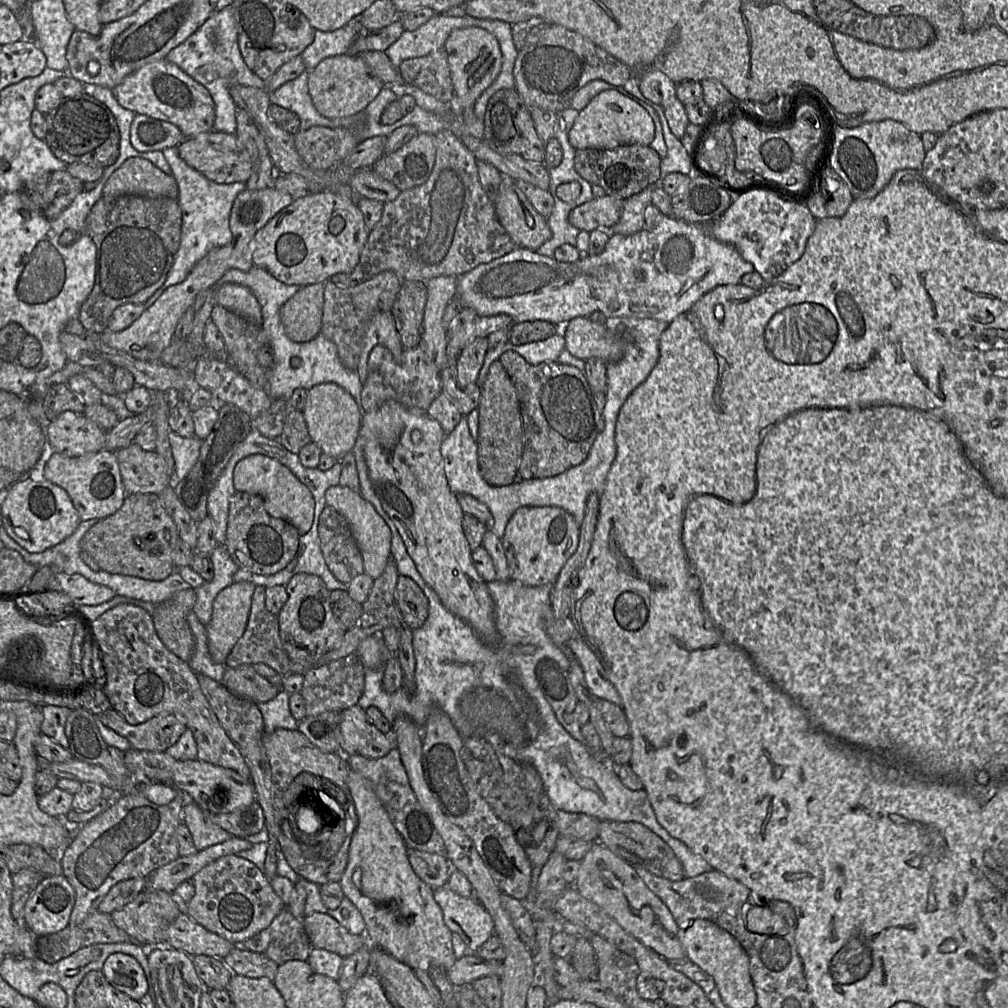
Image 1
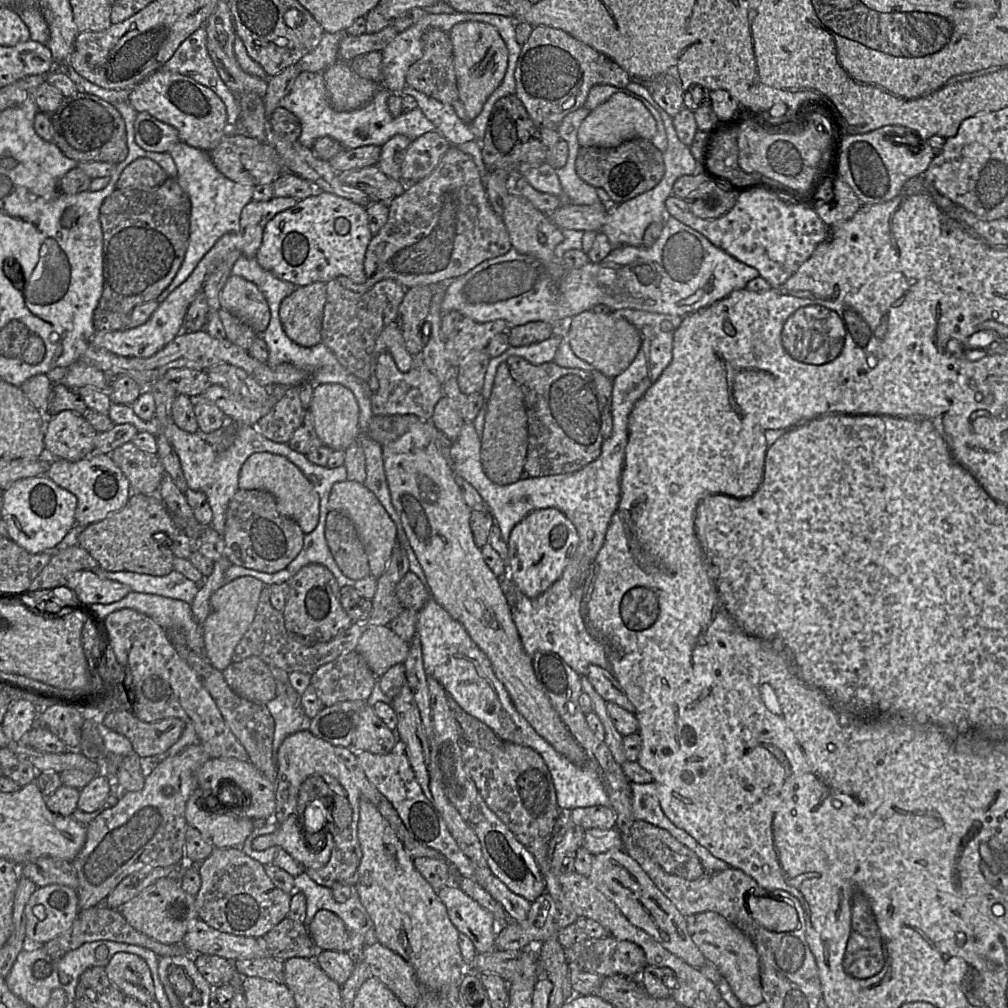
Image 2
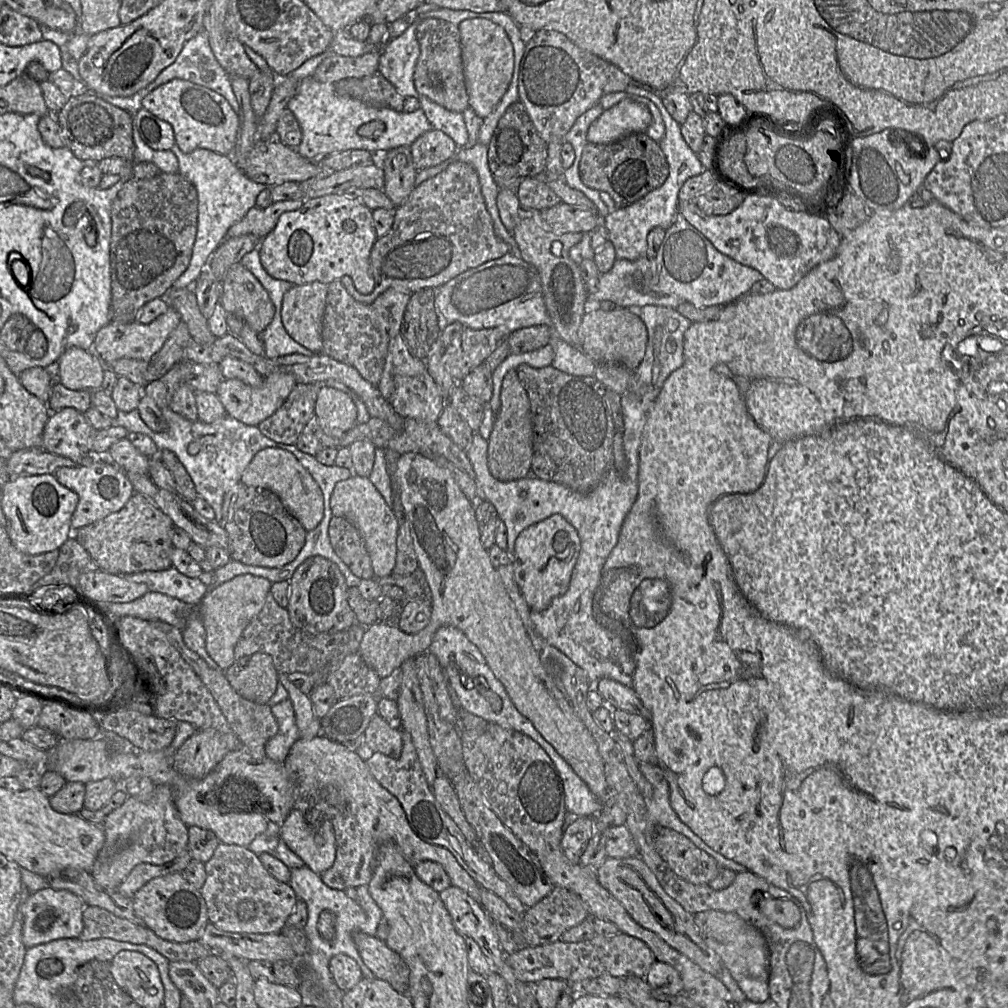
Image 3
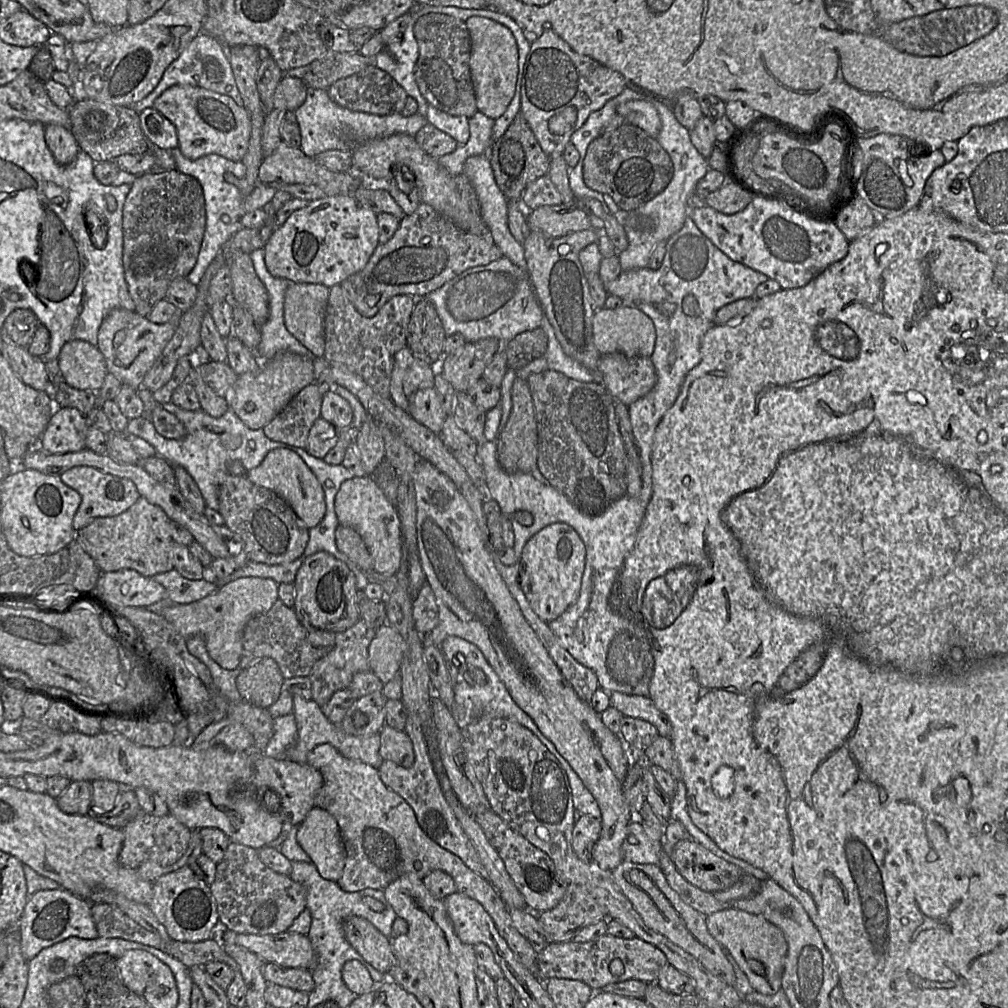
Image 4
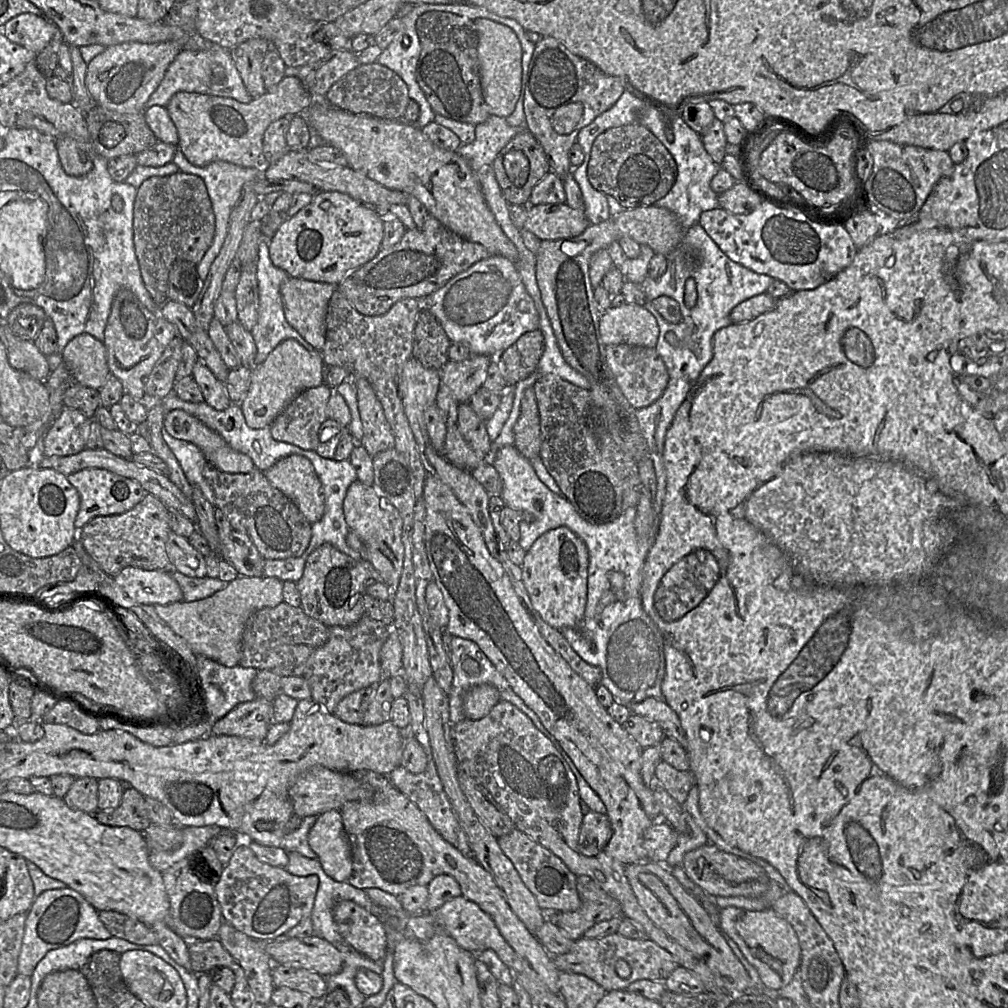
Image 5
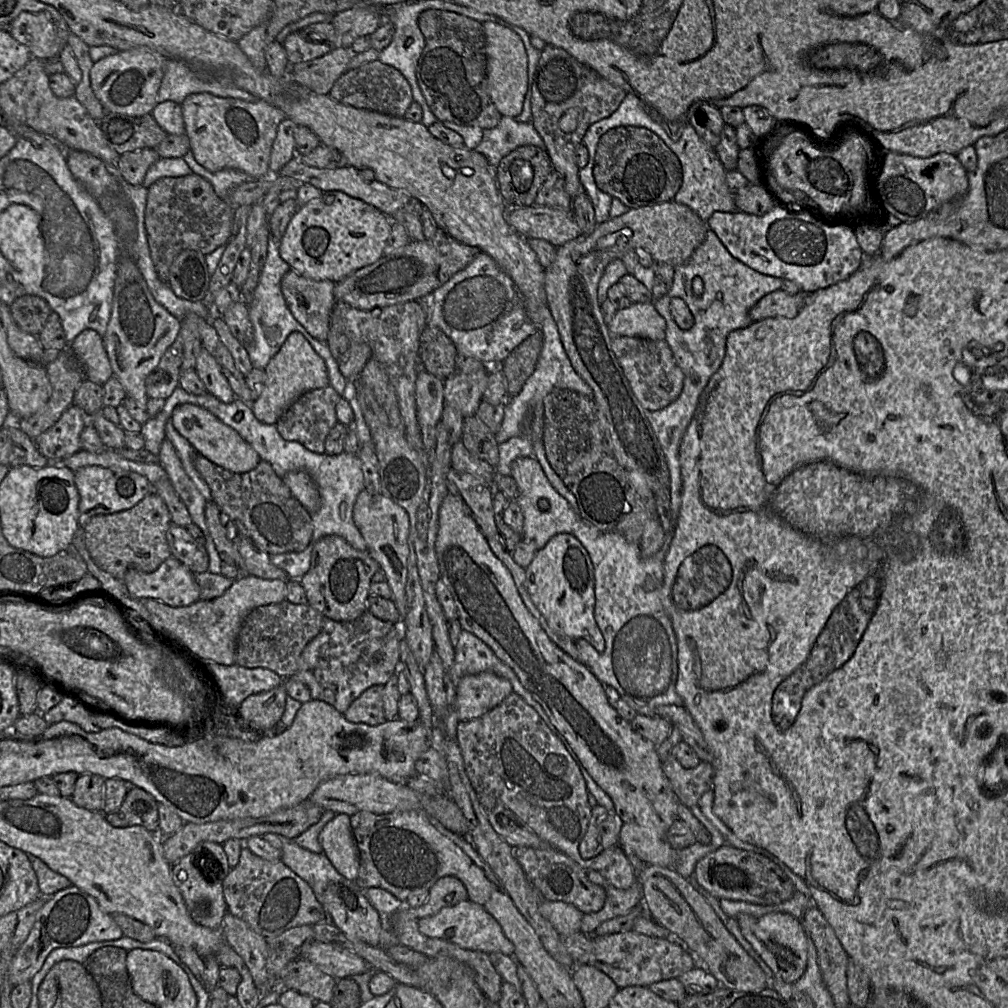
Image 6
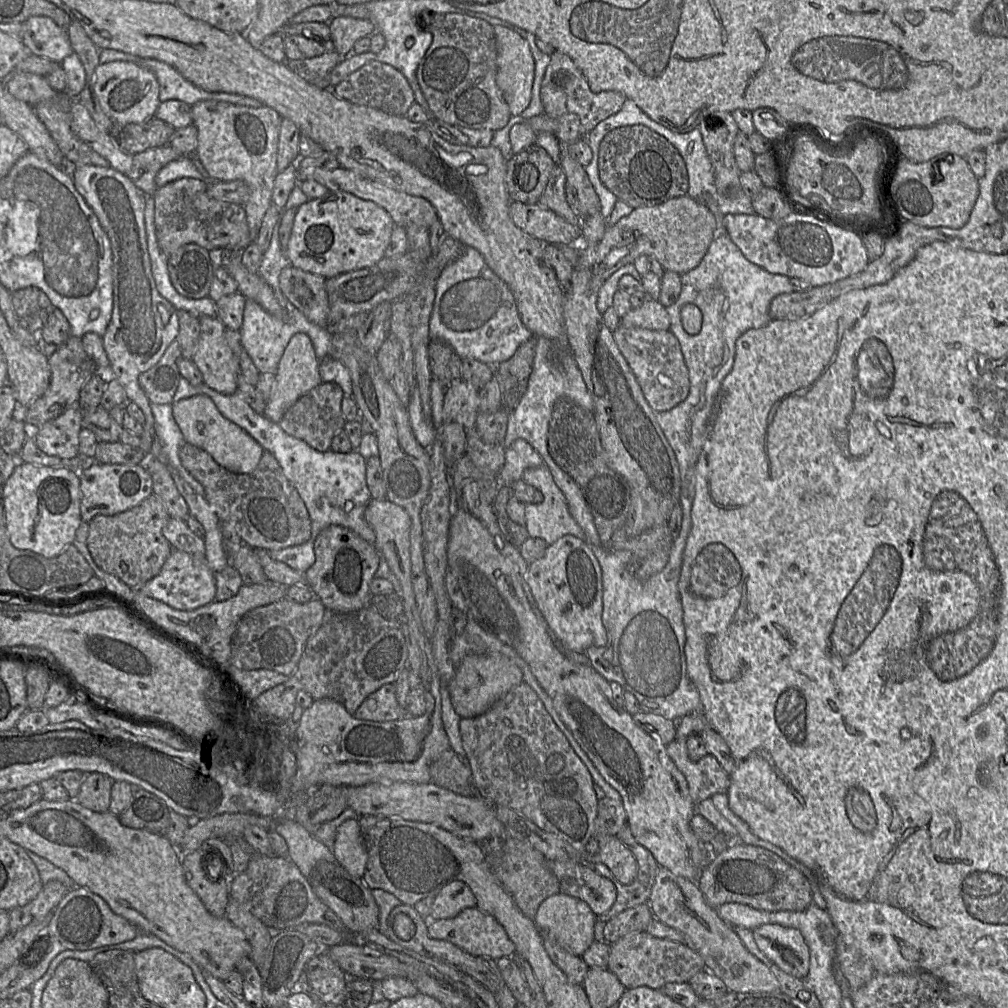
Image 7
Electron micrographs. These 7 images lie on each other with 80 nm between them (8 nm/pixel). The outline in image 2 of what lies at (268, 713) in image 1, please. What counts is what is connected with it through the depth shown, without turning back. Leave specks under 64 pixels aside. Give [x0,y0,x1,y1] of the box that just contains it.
[266,687,309,764]

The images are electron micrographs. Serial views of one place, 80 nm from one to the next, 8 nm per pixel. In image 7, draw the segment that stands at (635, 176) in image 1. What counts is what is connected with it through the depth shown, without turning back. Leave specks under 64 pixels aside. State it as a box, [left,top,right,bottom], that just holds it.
[598,125,688,206]

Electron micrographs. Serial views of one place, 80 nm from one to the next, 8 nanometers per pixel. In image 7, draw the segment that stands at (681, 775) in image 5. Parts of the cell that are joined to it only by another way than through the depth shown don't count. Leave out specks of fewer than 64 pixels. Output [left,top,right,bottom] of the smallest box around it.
[666,738,729,805]

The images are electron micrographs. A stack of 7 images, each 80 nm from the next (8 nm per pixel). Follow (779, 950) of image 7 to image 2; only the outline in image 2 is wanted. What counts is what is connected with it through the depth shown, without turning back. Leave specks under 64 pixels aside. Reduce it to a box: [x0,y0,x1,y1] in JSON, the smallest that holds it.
[687,911,763,1006]

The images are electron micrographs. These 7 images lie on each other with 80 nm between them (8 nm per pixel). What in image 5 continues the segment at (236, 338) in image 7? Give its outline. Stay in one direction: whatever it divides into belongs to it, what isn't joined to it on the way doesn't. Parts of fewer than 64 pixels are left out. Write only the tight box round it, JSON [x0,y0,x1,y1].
[192,358,231,410]

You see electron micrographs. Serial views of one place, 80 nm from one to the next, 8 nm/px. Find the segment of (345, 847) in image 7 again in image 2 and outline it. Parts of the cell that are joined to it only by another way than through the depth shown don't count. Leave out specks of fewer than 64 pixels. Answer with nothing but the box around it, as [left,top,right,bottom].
[252,813,334,869]

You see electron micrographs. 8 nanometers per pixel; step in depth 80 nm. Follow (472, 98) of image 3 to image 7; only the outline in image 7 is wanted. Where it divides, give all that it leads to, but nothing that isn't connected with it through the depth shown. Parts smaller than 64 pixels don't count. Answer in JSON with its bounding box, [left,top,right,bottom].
[493,26,535,116]

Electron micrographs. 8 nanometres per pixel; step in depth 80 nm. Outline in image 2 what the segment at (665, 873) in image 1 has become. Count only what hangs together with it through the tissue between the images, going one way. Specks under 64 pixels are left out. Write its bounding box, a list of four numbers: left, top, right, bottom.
[630,820,705,880]

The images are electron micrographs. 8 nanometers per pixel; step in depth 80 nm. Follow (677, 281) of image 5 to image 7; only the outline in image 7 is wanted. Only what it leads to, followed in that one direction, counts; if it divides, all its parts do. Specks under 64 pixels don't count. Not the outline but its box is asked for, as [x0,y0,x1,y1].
[656,232,793,527]

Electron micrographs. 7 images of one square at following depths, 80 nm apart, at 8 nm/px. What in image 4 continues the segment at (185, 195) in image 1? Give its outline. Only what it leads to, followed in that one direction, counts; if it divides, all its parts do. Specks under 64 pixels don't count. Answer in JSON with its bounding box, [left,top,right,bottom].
[171,146,277,285]

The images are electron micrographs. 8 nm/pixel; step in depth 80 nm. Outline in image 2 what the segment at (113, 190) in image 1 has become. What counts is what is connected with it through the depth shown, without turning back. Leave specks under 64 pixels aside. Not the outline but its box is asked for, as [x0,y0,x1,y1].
[116,158,169,189]

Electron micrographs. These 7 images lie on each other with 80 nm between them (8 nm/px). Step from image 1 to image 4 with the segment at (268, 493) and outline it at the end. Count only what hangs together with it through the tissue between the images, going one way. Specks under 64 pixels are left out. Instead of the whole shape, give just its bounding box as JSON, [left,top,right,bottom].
[227,448,326,529]

